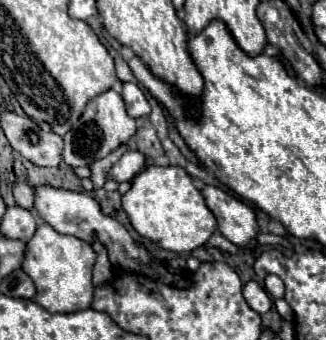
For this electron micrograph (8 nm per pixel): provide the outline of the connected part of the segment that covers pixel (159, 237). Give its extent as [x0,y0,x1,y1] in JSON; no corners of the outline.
[122,165,216,251]

